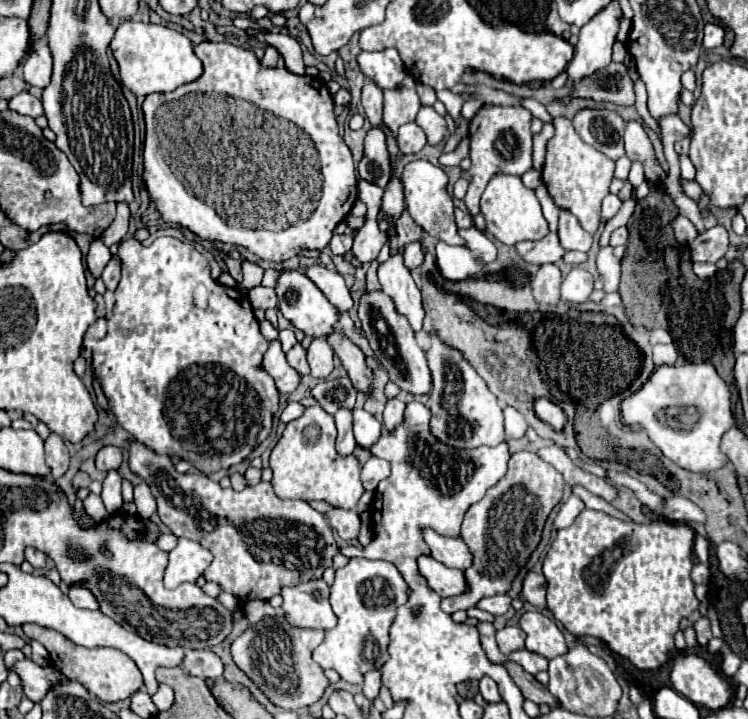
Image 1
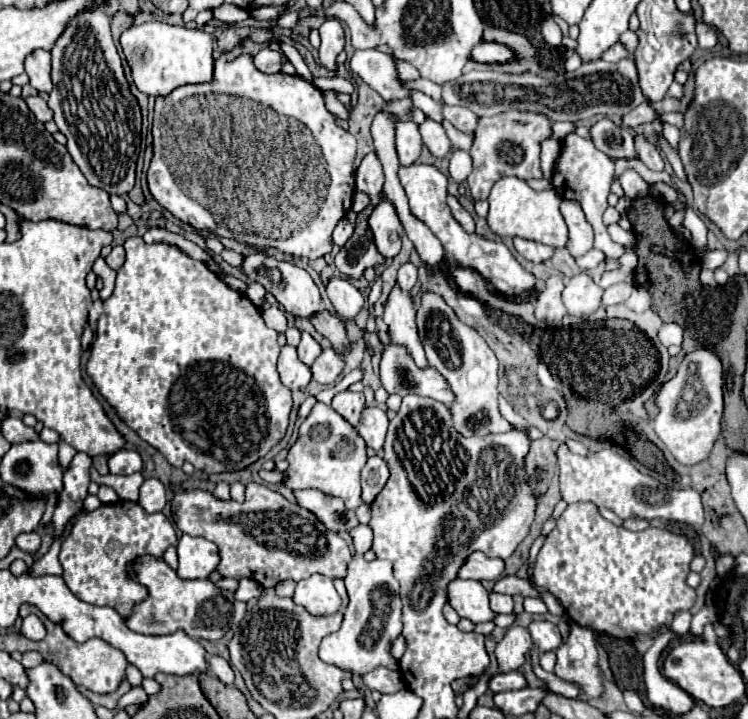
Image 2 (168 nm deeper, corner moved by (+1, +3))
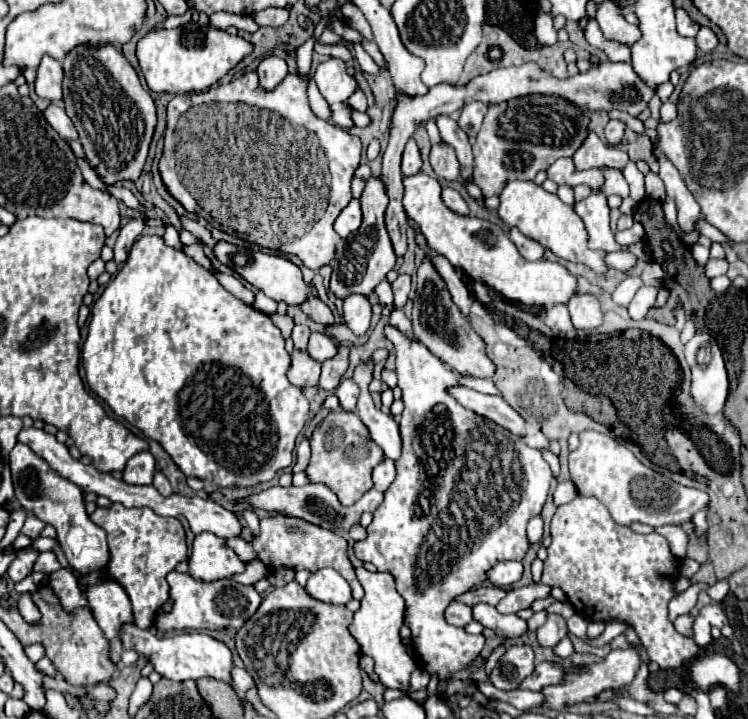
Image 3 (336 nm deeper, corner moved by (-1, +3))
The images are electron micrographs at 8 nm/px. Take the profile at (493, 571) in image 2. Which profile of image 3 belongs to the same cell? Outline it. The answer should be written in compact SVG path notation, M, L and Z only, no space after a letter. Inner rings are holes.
M501 561L489 571L489 581L497 587L511 587L517 583L523 575L523 563L521 561Z

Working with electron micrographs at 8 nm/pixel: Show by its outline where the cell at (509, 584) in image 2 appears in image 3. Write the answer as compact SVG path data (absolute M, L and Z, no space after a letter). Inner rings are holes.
M483 585L483 587L471 589L471 591L463 593L463 595L457 595L457 601L467 603L469 607L477 605L479 601L481 601L481 603L489 603L489 605L497 605L503 597L505 597L505 591L503 591L503 589L493 587L493 585Z

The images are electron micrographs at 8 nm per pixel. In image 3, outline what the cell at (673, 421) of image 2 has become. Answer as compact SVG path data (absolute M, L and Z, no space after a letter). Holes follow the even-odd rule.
M695 333L693 339L685 343L685 357L693 373L691 393L697 405L711 415L723 411L729 381L717 341L709 333Z

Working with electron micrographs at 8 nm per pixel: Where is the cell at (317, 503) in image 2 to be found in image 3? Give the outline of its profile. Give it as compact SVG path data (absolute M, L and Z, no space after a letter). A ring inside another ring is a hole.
M307 483L303 487L269 487L265 491L259 491L259 493L253 493L245 499L239 499L237 503L245 501L251 509L261 509L261 511L267 511L267 513L279 513L279 515L285 515L285 517L299 517L307 523L313 523L313 525L319 525L323 529L349 529L353 523L359 521L359 515L361 515L361 509L357 509L355 505L353 507L343 507L337 499L337 495L325 487L323 483Z

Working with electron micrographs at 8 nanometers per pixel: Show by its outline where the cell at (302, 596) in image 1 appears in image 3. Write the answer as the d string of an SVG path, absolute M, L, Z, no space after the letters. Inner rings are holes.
M319 569L307 581L307 593L319 601L345 605L351 601L351 587L349 583L335 571L335 569Z

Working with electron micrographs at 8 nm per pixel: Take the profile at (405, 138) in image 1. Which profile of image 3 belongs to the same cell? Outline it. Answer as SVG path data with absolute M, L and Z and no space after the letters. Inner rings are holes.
M409 139L407 145L405 145L401 171L403 171L403 177L411 177L411 175L415 175L415 173L421 171L421 155L419 155L417 143L413 139Z

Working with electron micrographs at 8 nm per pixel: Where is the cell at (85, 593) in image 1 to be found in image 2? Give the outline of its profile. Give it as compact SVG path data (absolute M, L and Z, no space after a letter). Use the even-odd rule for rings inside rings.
M133 501L101 505L97 511L81 515L65 539L59 561L65 569L65 583L73 595L91 605L107 605L129 615L133 603L147 597L145 587L127 577L127 563L139 555L161 557L169 545L177 543L175 529L163 513L145 513Z

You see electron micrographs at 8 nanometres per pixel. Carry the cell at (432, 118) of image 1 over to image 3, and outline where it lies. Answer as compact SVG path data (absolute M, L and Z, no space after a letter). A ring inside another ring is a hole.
M445 143L433 145L433 149L431 149L431 167L433 167L433 171L439 177L443 177L447 181L457 181L459 179L459 161L457 161L457 155Z

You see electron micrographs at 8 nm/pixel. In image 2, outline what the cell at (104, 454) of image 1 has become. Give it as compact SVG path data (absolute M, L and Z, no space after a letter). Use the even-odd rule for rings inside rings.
M121 449L113 455L109 455L109 471L111 473L117 473L117 475L131 475L131 473L137 473L141 471L141 457L137 451L127 451L127 449Z

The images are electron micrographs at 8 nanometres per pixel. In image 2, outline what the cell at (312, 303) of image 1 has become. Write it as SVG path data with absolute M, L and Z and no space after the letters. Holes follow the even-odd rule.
M249 255L243 261L243 273L249 277L249 281L261 283L281 305L287 313L291 313L293 317L299 319L311 319L311 315L315 315L317 311L321 311L321 293L315 285L315 281L311 279L311 275L287 261L277 261L271 257L263 257L263 255Z

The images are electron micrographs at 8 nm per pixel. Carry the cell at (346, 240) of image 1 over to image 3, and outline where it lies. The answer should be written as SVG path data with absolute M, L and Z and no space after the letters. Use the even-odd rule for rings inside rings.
M351 199L351 203L341 211L341 215L335 221L335 231L341 237L347 237L349 233L357 231L357 227L361 225L361 205L359 199Z

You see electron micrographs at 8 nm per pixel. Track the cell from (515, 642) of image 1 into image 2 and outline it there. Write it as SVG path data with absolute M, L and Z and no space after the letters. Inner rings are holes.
M511 625L495 649L495 655L499 661L499 671L509 673L509 671L519 669L523 665L523 661L527 659L531 647L533 647L533 641L531 641L529 631L525 627Z

